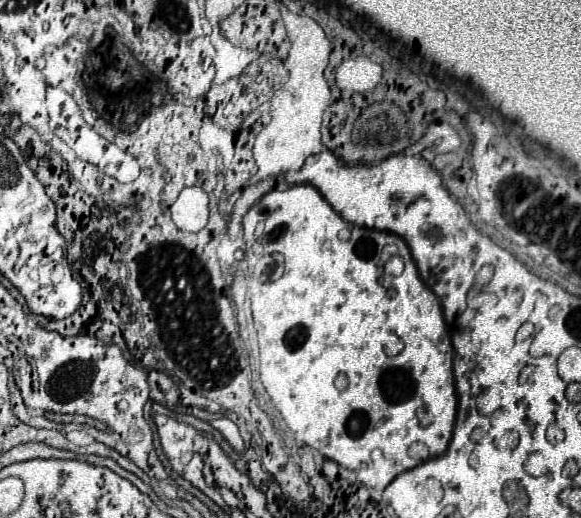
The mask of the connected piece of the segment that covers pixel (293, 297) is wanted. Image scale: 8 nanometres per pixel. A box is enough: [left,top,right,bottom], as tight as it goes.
[242,185,458,489]

